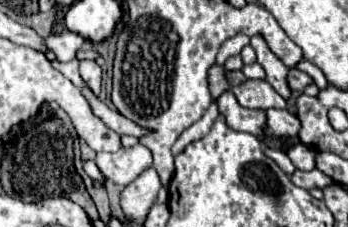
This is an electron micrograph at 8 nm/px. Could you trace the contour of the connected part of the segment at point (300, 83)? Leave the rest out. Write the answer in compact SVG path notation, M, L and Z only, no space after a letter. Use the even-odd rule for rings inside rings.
M291 69L287 79L289 79L289 87L291 87L293 91L299 91L299 93L303 93L303 89L313 83L313 79L311 79L307 73L299 71L299 69Z

